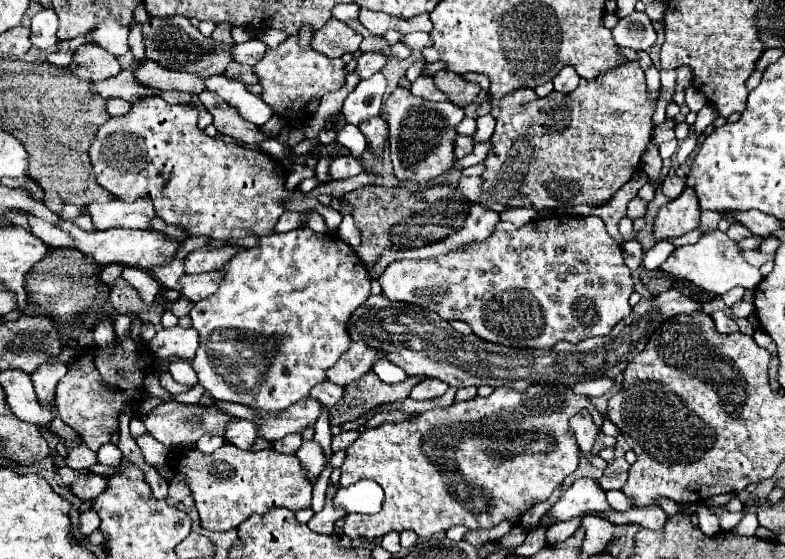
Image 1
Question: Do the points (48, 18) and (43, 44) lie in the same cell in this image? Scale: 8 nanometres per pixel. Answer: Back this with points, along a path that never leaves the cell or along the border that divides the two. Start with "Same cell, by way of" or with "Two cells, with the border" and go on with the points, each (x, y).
Same cell, by way of (44, 42)

